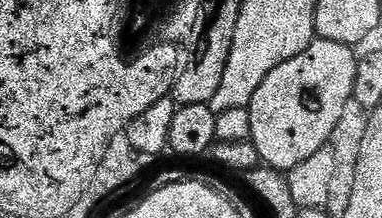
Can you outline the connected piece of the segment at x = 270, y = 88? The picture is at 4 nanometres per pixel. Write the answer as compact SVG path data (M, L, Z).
M314 38L312 45L303 49L299 57L291 57L291 61L283 61L279 69L271 69L271 73L267 73L263 85L255 89L255 97L248 106L251 113L249 139L255 145L264 166L287 173L295 169L295 165L303 165L303 161L307 161L307 157L312 157L314 153L319 153L319 149L330 146L342 110L347 101L353 98L358 60L359 55L354 48L339 45L339 41Z

